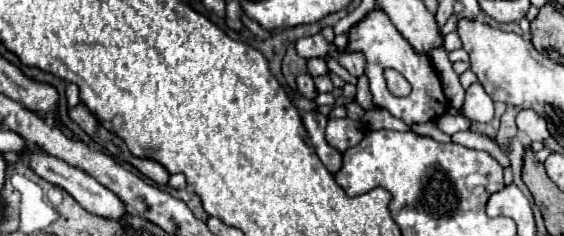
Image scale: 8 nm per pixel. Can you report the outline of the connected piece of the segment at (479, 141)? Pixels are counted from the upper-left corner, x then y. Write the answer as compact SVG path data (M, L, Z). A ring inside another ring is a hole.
M460 131L460 133L454 133L452 135L452 141L458 143L458 145L464 145L464 147L470 147L470 149L482 149L486 151L488 155L492 155L502 167L510 167L510 159L498 149L498 145L488 139L488 137L482 137L474 131Z

